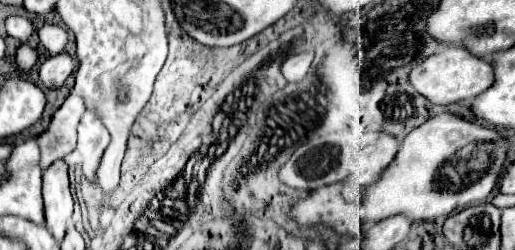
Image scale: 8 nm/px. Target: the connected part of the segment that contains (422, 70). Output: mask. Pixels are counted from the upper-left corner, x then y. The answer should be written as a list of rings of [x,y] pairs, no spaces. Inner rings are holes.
[[[447,45],[447,47],[441,47],[437,53],[429,55],[427,59],[423,59],[409,73],[409,79],[413,87],[421,95],[425,95],[431,103],[449,105],[457,101],[473,101],[477,95],[487,91],[487,87],[491,87],[491,83],[495,81],[495,75],[487,59],[471,55],[467,49],[463,49],[463,45]]]

